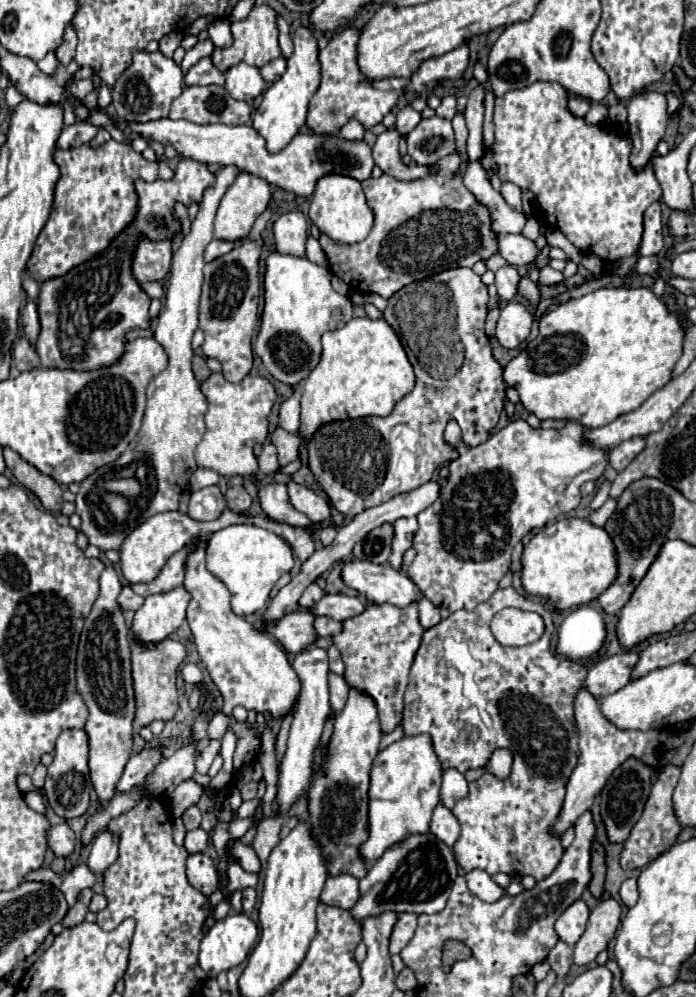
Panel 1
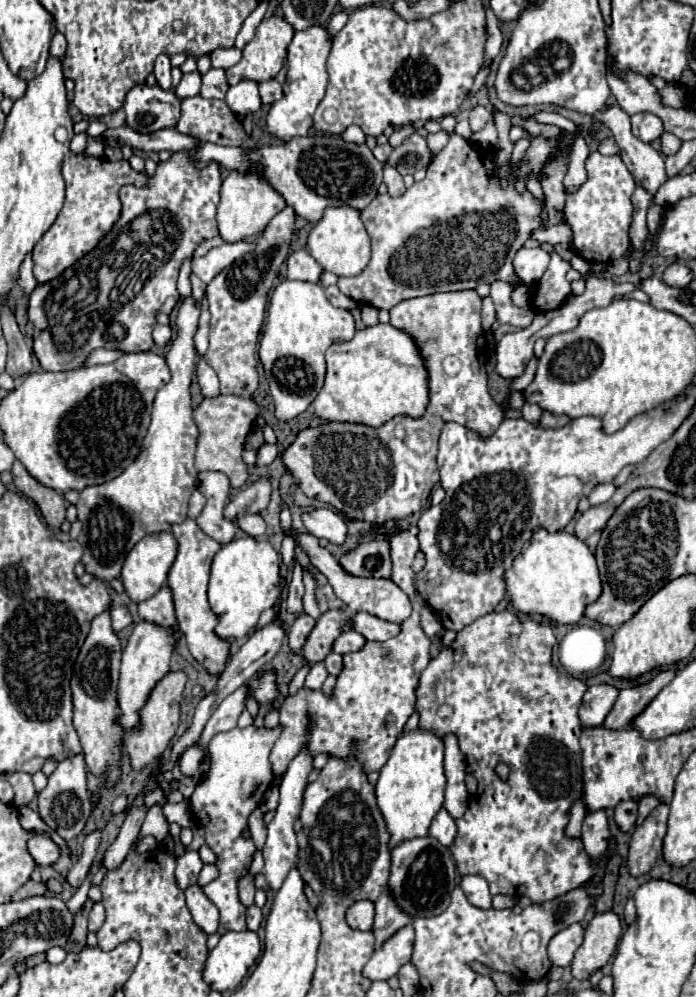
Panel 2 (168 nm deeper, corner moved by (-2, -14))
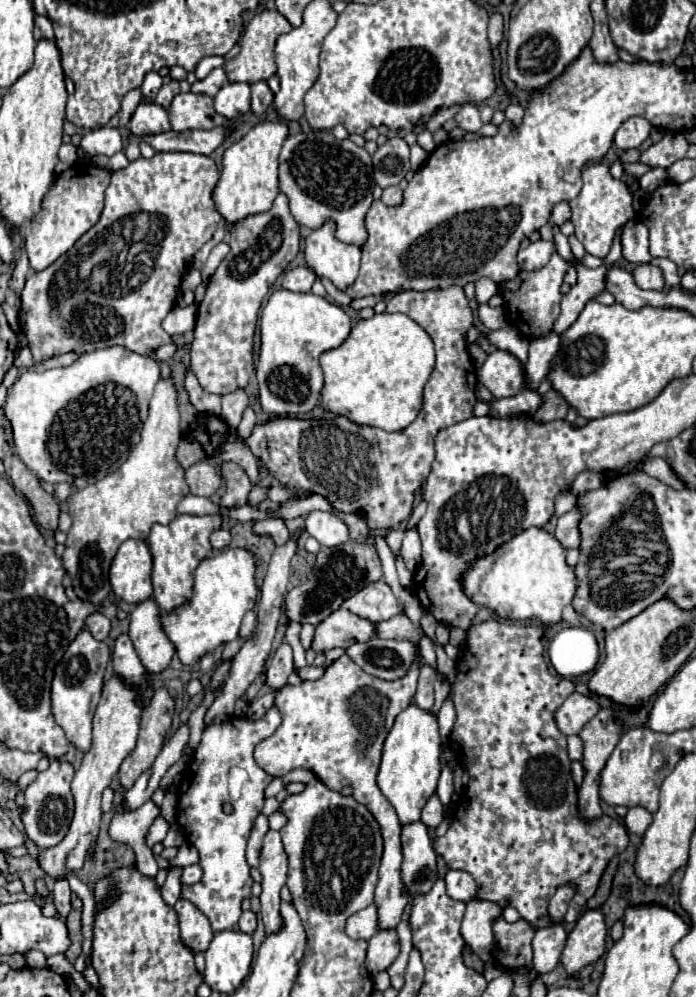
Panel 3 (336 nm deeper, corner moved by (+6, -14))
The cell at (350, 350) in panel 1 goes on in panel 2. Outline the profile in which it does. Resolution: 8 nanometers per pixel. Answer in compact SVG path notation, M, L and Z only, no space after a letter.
M392 324L358 330L350 342L326 350L326 382L314 400L314 414L324 420L382 426L394 416L420 418L430 402L428 370L414 338Z

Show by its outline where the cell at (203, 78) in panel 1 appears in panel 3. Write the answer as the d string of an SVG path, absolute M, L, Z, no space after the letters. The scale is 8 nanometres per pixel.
M214 68L204 80L196 80L192 84L194 94L206 94L206 96L216 96L216 92L226 84L226 74L224 68Z

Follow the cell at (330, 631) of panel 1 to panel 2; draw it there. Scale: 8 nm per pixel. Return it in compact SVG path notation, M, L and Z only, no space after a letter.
M346 628L346 632L342 632L342 636L334 642L334 652L338 654L348 654L348 652L356 652L356 650L362 650L366 644L366 638L356 632L354 628Z

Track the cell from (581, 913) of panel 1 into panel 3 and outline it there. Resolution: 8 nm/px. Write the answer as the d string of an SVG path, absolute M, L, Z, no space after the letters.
M552 924L536 932L532 940L532 948L534 948L534 970L538 974L546 974L556 968L562 950L566 946L566 936L568 934L562 924Z

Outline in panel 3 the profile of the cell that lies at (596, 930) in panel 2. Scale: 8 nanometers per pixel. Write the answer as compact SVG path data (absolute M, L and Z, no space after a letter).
M586 910L568 934L562 964L568 976L576 978L582 968L594 964L606 952L606 922L600 910Z

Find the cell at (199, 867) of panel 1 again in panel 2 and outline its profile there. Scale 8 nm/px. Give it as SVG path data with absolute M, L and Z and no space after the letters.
M198 884L190 886L186 890L186 906L192 914L192 920L204 934L214 934L220 930L220 920L218 920L218 908L206 898L202 888Z

